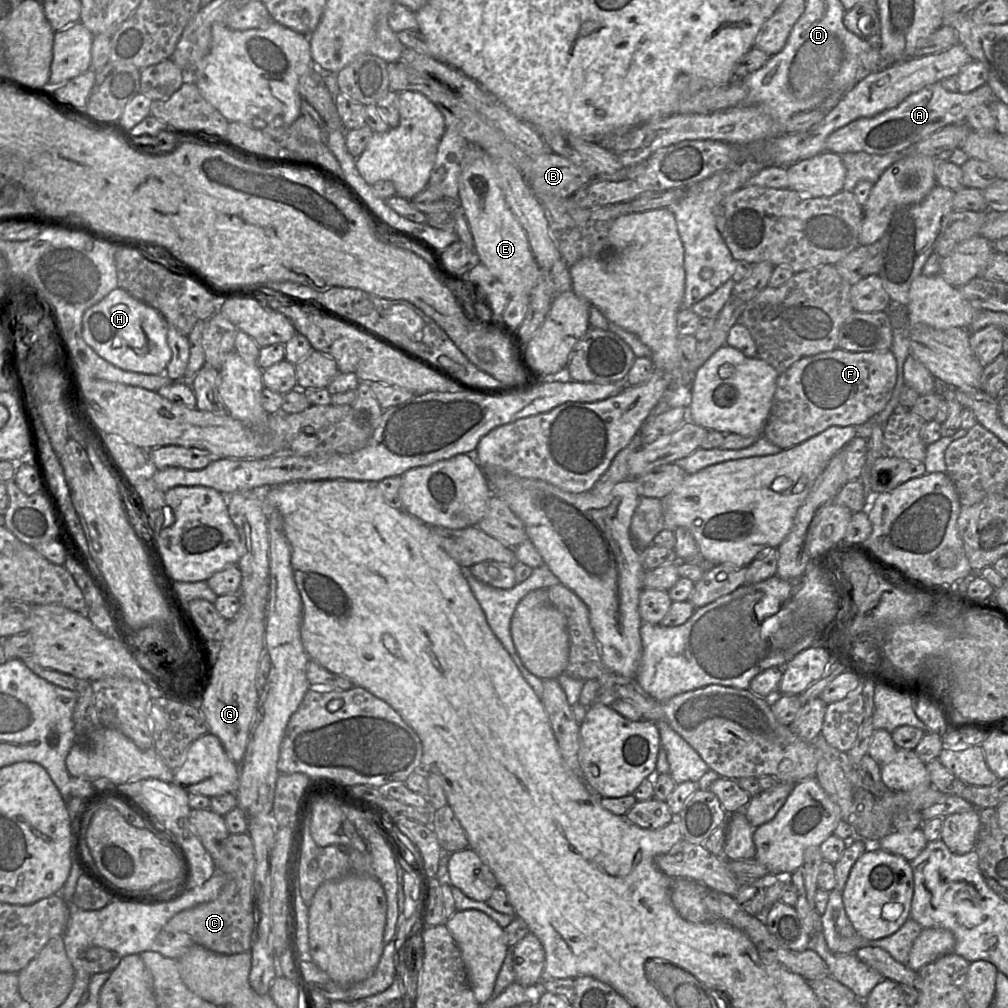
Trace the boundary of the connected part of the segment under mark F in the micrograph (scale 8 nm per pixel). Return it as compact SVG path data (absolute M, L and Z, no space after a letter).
M836 348L803 357L779 374L763 435L786 450L831 426L859 427L885 408L896 379L897 363L891 350L850 352Z

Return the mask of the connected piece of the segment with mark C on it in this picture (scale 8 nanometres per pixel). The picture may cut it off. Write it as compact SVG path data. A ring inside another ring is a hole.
M230 834L225 840L225 865L221 871L227 874L227 883L216 899L183 910L172 917L157 936L157 942L165 934L187 933L195 944L212 952L232 955L250 951L252 947L253 878L255 871L254 845L249 834Z

